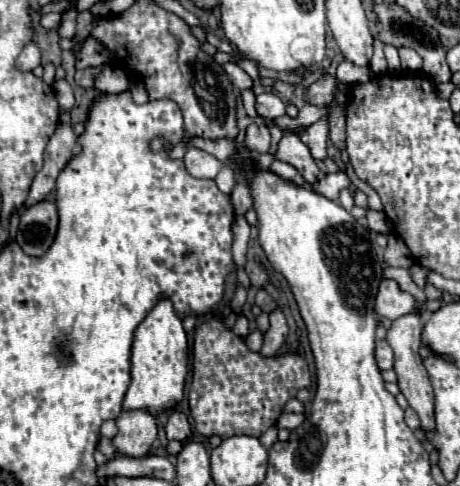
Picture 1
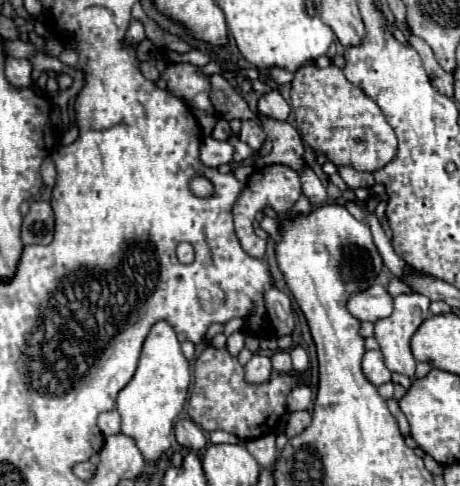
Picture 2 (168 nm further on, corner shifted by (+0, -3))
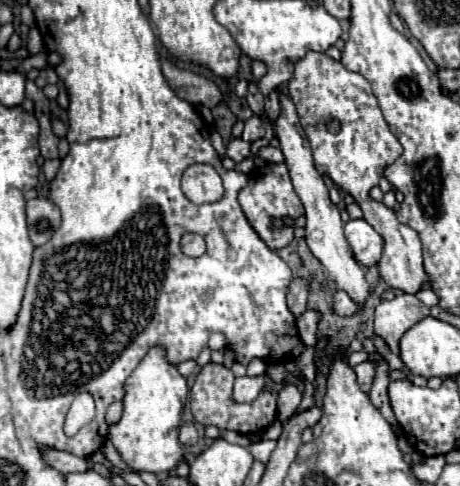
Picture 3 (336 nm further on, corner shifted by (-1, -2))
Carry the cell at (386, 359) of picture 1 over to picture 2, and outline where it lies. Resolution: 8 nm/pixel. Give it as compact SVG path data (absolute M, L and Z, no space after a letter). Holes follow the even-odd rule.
M366 351L364 359L362 359L362 371L364 371L366 379L376 387L390 381L390 377L392 377L388 367L384 365L384 359L382 359L380 351Z

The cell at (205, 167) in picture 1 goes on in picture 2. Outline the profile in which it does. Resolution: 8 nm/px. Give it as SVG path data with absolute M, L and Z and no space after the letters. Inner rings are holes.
M206 137L200 149L200 159L208 167L218 167L222 163L232 163L234 147L228 141L218 141L214 137Z

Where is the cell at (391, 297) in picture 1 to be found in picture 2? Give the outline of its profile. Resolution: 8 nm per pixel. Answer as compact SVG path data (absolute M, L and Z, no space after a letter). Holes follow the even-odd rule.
M376 283L366 291L352 293L346 303L346 309L358 321L376 321L392 313L392 301L394 299L388 295L386 287Z

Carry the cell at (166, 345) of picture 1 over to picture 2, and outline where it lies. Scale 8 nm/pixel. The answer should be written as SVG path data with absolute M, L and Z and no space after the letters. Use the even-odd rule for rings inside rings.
M160 321L152 327L144 341L138 369L128 385L116 397L116 409L122 417L122 433L136 441L146 463L154 465L168 449L174 431L174 419L182 411L190 385L190 367L180 351L180 341L174 329Z

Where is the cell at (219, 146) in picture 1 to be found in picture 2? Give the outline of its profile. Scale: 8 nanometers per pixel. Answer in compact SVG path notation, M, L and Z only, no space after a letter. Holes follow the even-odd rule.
M228 139L228 141L232 141L232 145L236 145L236 157L234 157L234 161L244 161L244 159L248 159L248 157L252 157L256 153L248 145L244 145L240 139Z

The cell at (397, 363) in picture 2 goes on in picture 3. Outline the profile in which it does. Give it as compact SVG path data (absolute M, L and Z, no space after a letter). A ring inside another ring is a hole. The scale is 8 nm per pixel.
M397 294L389 302L381 302L375 310L375 334L389 346L393 354L399 354L401 336L419 320L429 316L429 308L417 300L415 294Z

